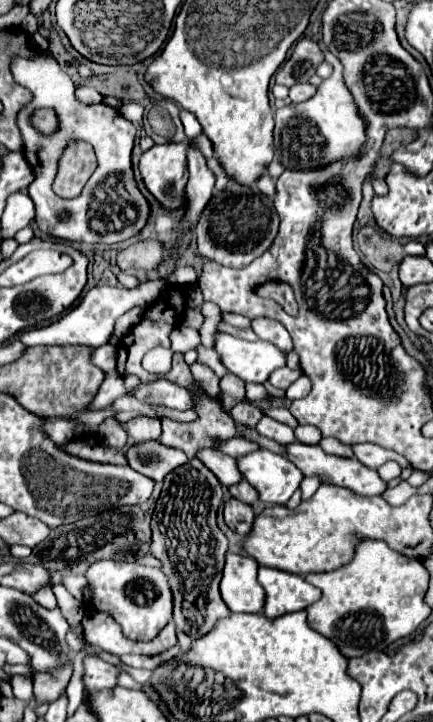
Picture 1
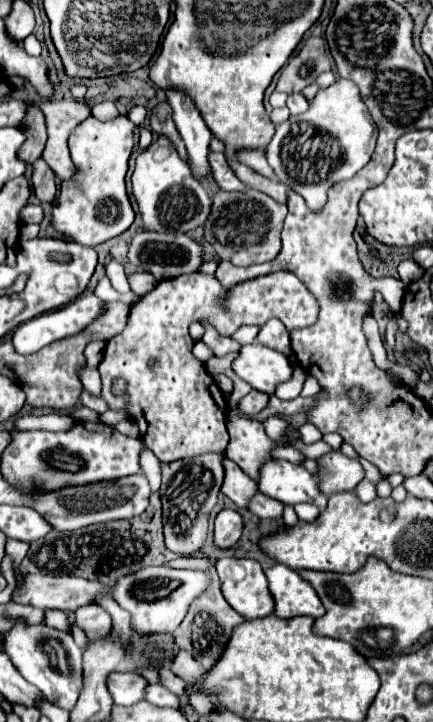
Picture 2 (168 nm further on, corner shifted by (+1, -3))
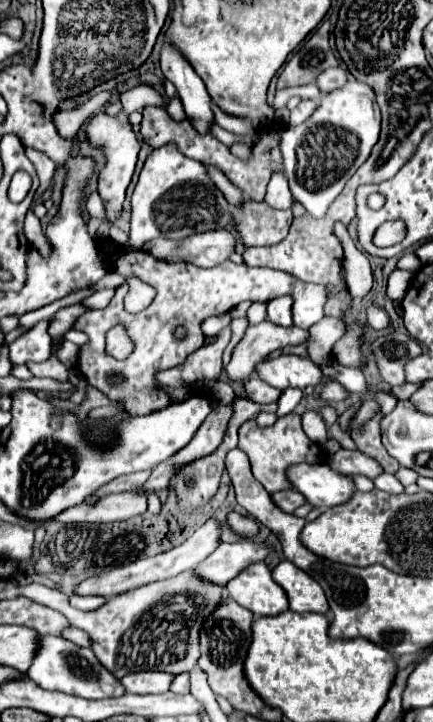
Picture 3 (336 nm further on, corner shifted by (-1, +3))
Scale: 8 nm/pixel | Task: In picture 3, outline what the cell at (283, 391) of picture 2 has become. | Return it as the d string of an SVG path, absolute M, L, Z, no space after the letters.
M284 389L282 395L280 395L280 401L278 401L278 411L276 411L276 415L282 417L282 415L290 413L290 411L298 405L298 401L302 399L302 395L304 395L304 393L302 393L300 389Z

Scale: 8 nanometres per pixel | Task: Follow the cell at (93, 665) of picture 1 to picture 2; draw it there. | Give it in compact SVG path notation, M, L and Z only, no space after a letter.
M114 673L108 675L108 689L116 705L134 705L144 701L144 689L148 681L142 675L132 673Z

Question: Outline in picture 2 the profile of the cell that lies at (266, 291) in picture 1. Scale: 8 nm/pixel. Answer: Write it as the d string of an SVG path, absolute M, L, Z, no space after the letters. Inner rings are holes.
M276 271L270 275L262 275L228 289L220 285L216 275L206 275L206 273L178 275L172 279L164 279L150 293L146 293L144 297L140 297L136 303L130 305L124 331L106 341L104 357L98 365L98 371L102 375L102 399L108 403L110 409L126 411L126 415L138 425L140 437L146 443L146 447L162 463L176 459L192 459L204 453L224 453L228 445L228 431L226 431L228 403L224 399L224 393L216 387L214 379L208 375L204 363L192 355L194 341L188 335L188 325L196 321L208 321L220 335L231 336L242 325L264 325L270 317L278 317L288 327L288 331L304 329L316 323L318 301L304 287L304 283L290 271ZM116 377L124 377L128 381L128 403L116 397L110 389L112 379Z

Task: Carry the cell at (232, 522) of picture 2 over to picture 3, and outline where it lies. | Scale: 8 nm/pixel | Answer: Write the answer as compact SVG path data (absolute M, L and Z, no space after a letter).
M208 519L188 541L184 541L182 545L166 551L166 553L160 553L160 555L154 555L154 557L148 557L148 559L138 559L126 567L118 567L118 569L112 569L112 571L106 571L106 573L100 573L100 575L94 575L94 577L88 577L84 581L80 581L78 585L74 585L74 593L76 595L102 595L106 599L112 599L116 595L122 595L130 589L136 589L136 587L142 587L142 585L148 585L152 581L162 581L162 579L168 579L168 577L176 577L178 573L184 573L192 567L196 567L202 559L206 559L222 541L220 541L220 535L222 535L222 523L218 523L216 519Z

